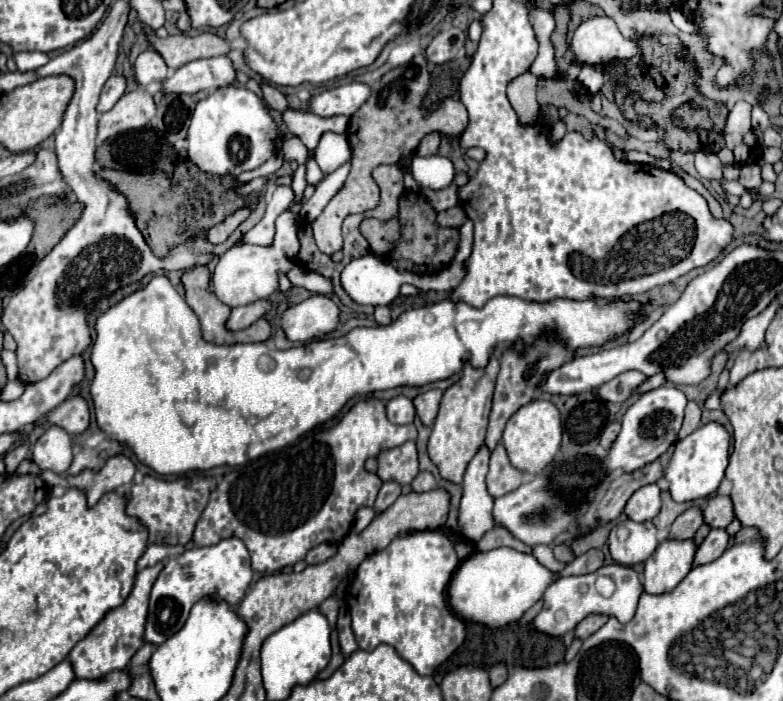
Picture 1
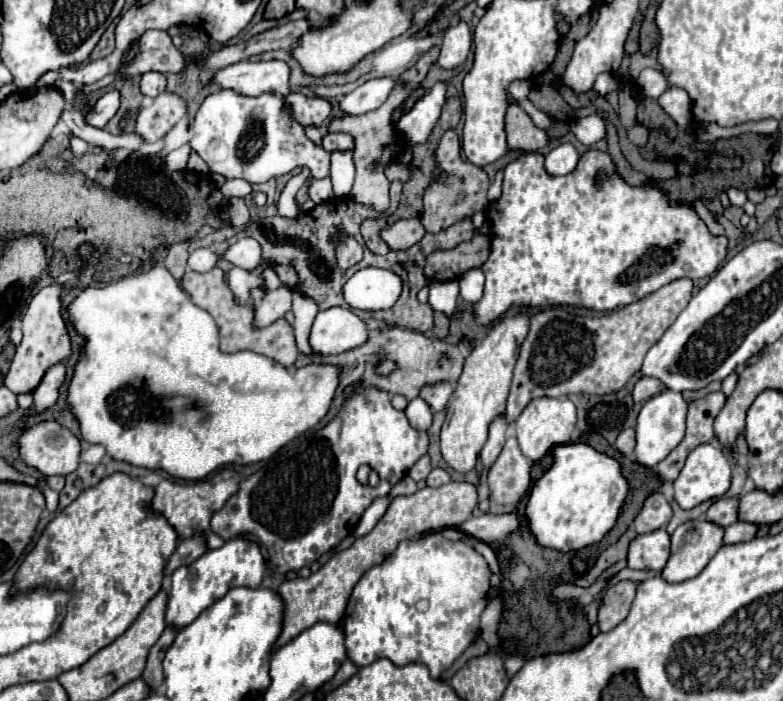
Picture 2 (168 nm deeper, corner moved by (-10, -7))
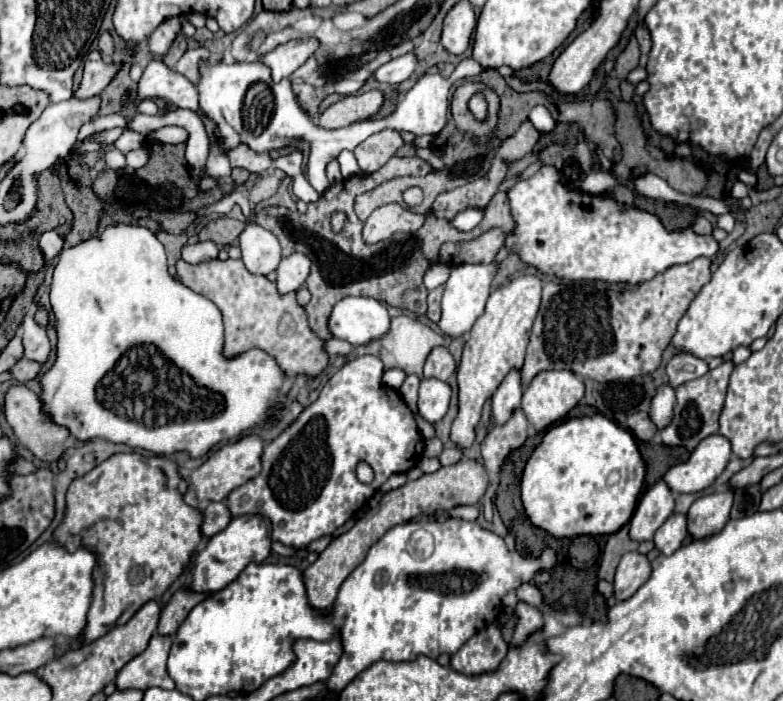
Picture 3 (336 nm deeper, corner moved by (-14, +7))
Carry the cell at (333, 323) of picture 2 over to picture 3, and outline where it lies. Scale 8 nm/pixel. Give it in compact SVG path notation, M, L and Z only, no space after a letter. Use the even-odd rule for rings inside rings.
M344 297L332 309L330 331L352 345L368 345L390 331L390 315L372 297Z

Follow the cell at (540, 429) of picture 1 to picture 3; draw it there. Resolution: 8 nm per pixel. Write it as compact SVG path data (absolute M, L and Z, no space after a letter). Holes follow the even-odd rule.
M568 369L562 371L542 371L538 373L530 385L524 389L524 397L522 397L522 411L526 413L530 425L534 427L534 431L544 431L548 429L552 423L560 421L562 417L566 417L566 413L584 397L584 381Z

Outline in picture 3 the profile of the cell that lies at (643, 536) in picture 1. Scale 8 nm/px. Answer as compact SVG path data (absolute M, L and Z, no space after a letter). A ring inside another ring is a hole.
M670 515L668 521L656 531L654 543L664 555L672 555L680 545L688 539L688 527L686 527L686 515Z

